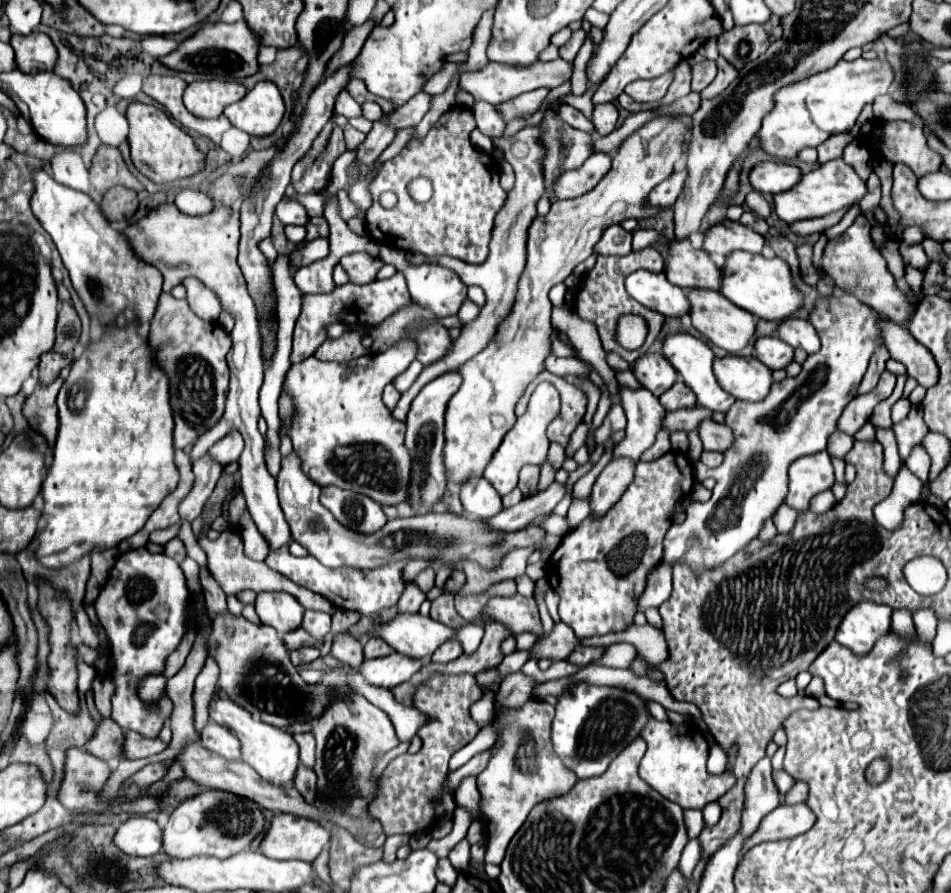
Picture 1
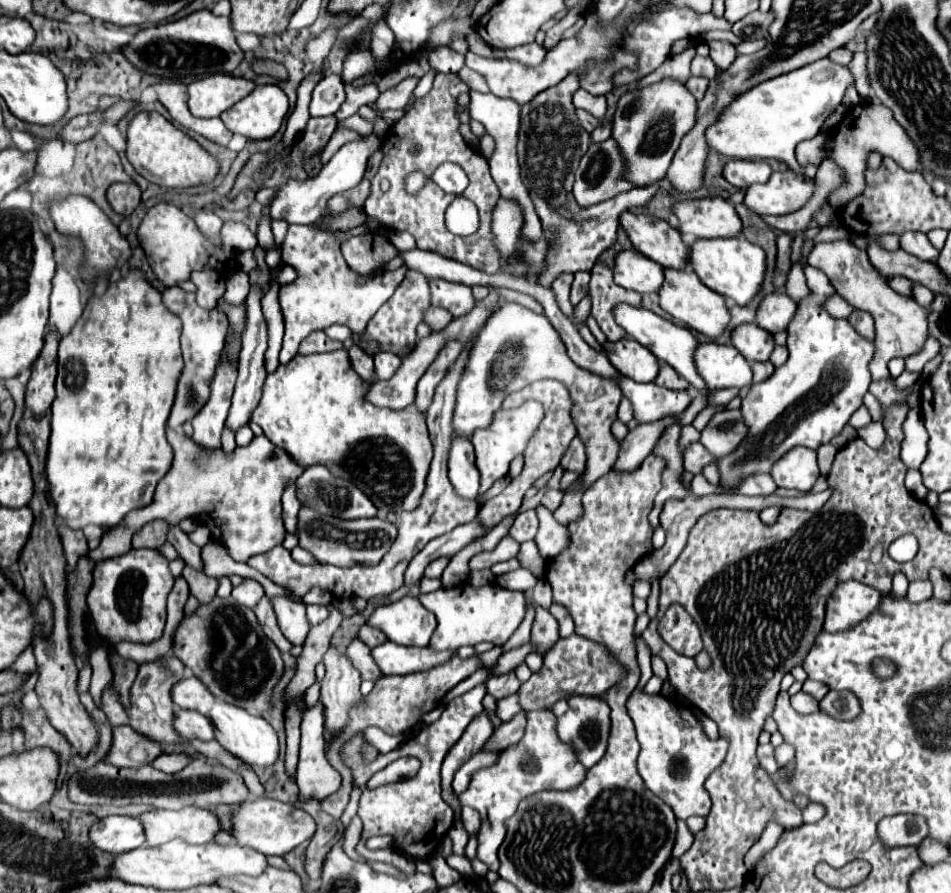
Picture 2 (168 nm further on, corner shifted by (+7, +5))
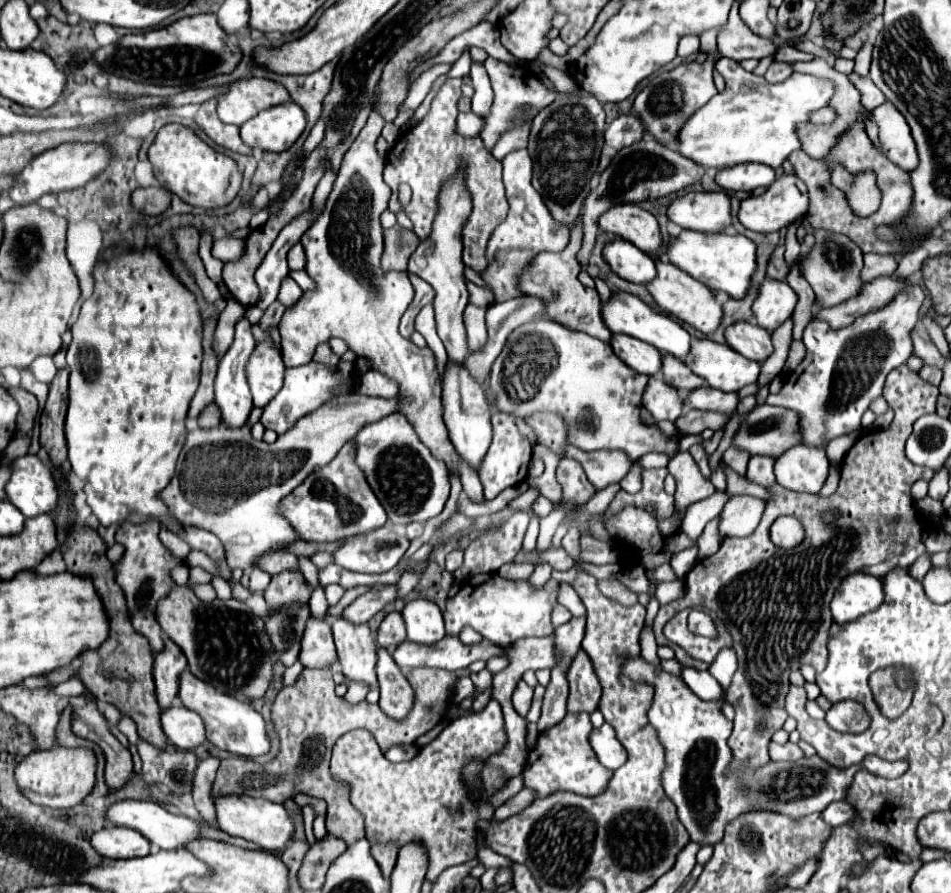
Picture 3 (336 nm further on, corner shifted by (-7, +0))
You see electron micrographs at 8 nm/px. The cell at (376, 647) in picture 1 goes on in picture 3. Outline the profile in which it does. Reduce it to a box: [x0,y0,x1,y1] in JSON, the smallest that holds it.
[377,612,405,650]

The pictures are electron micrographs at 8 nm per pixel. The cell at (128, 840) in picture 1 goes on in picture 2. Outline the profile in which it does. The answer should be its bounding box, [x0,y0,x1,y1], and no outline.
[89,815,145,853]

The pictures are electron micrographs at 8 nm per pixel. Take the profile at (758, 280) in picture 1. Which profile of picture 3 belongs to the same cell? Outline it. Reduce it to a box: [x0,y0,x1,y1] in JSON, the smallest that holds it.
[667,230,755,298]

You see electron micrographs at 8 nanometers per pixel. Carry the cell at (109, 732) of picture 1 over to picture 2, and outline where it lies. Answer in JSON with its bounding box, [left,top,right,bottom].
[105,725,161,767]

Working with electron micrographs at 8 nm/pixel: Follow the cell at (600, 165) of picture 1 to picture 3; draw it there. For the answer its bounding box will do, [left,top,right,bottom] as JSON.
[577,136,705,270]

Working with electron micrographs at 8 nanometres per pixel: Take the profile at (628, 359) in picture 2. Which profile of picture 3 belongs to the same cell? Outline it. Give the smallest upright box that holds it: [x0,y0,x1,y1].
[611,334,661,376]

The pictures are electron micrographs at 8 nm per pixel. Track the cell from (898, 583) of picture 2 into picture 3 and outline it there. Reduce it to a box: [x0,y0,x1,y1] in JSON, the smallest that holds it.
[911,554,931,580]

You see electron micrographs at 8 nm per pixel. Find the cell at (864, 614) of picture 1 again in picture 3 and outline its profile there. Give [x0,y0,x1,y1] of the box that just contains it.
[831,574,883,624]

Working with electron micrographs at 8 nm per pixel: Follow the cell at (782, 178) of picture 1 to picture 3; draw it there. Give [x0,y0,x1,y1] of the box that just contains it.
[715,164,775,192]

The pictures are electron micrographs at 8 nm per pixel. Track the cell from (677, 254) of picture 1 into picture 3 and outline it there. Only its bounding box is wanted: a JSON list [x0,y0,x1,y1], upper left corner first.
[597,204,665,256]

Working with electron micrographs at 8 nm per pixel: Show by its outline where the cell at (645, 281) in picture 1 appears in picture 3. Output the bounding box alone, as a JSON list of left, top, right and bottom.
[603,238,657,284]

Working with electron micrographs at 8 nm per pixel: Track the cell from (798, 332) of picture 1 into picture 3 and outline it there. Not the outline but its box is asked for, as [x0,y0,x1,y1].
[753,280,797,330]

